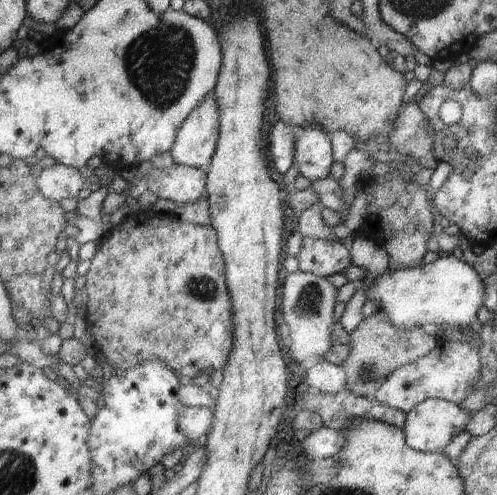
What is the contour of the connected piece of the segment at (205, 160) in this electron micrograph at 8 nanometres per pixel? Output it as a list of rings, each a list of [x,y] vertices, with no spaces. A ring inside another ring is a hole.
[[[208,94],[208,100],[200,102],[188,115],[172,148],[176,163],[194,168],[211,163],[214,148],[218,148],[218,105],[217,97]]]

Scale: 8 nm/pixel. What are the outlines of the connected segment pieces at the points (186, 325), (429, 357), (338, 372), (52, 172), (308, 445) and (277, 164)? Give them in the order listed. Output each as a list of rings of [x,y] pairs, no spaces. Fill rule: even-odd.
[[[157,212],[156,216],[138,216],[130,218],[121,225],[116,226],[116,230],[101,240],[98,251],[92,259],[90,270],[87,274],[86,289],[88,294],[88,305],[86,307],[85,322],[87,331],[96,338],[96,350],[104,354],[115,370],[132,370],[144,362],[160,359],[182,376],[196,378],[203,374],[212,374],[217,370],[224,370],[224,364],[228,364],[231,358],[232,346],[235,344],[232,338],[232,328],[235,328],[233,304],[230,290],[227,288],[227,278],[224,278],[224,262],[222,262],[222,250],[219,248],[218,233],[212,226],[194,226],[188,221],[180,220],[175,212]]]
[[[440,340],[424,358],[392,372],[375,390],[375,399],[405,413],[426,399],[444,399],[460,404],[470,396],[478,376],[481,376],[478,351],[462,342]]]
[[[320,360],[306,368],[306,382],[308,386],[317,388],[319,392],[336,394],[346,388],[346,372],[336,364]]]
[[[50,161],[38,175],[40,190],[56,202],[64,198],[78,198],[88,180],[82,176],[79,168]]]
[[[318,426],[302,441],[302,455],[309,460],[318,458],[335,458],[344,444],[344,436],[338,430],[323,426]]]
[[[282,120],[272,125],[269,132],[269,162],[278,178],[285,175],[294,162],[295,127],[284,124]]]

